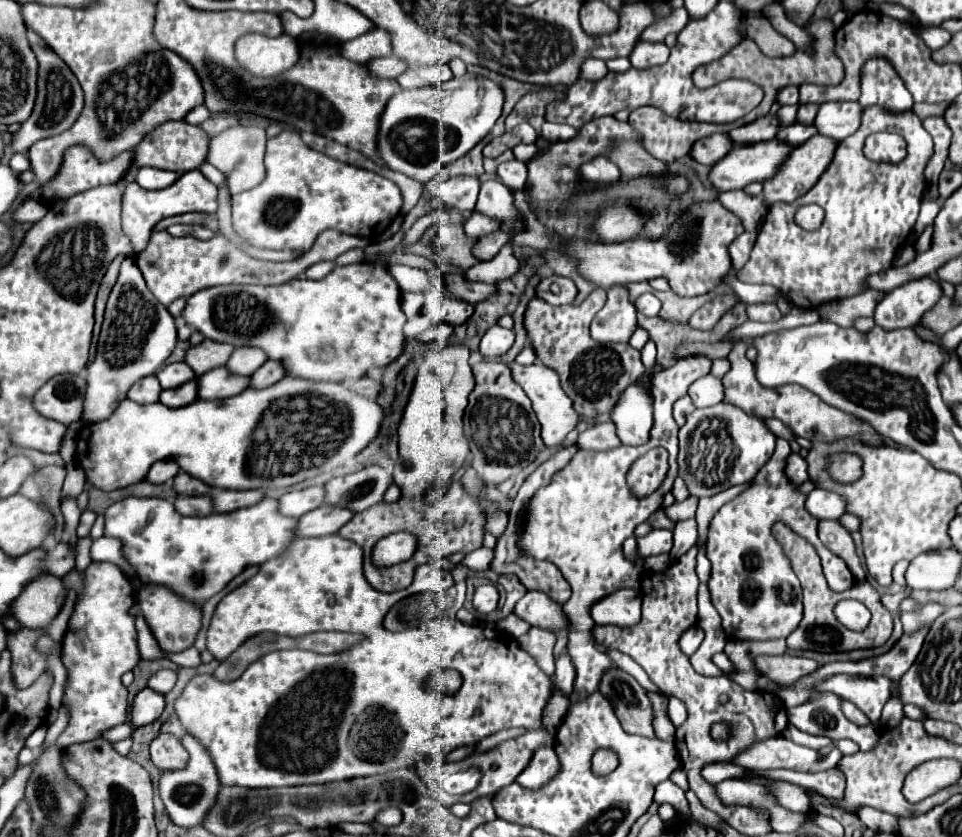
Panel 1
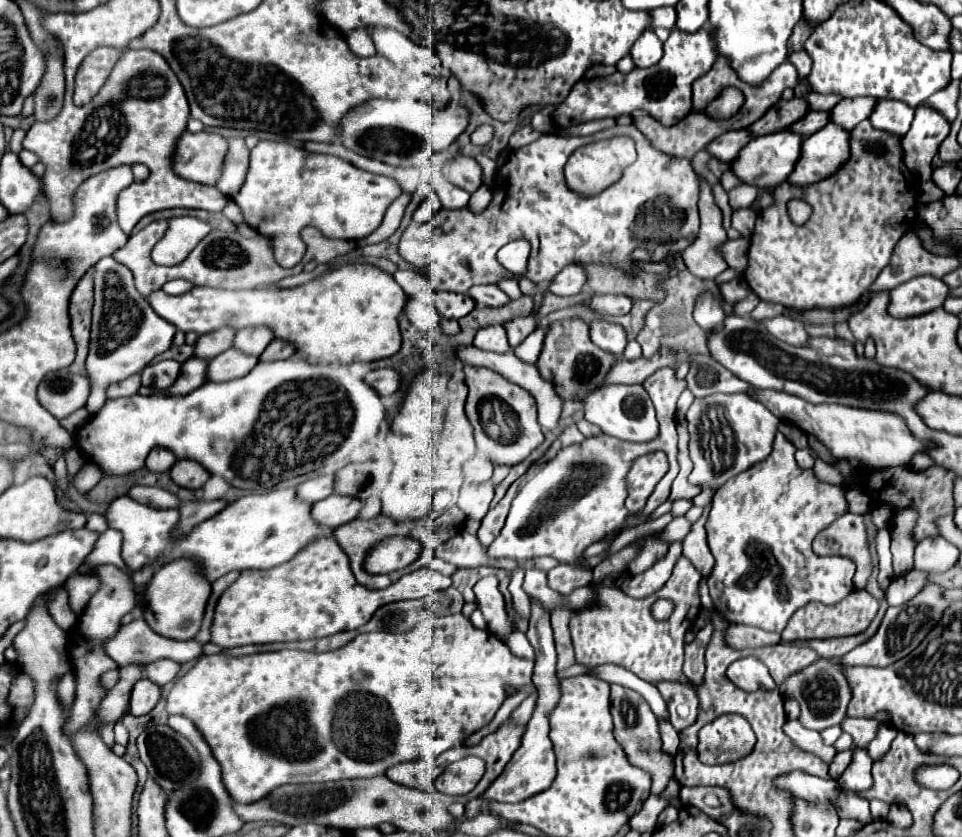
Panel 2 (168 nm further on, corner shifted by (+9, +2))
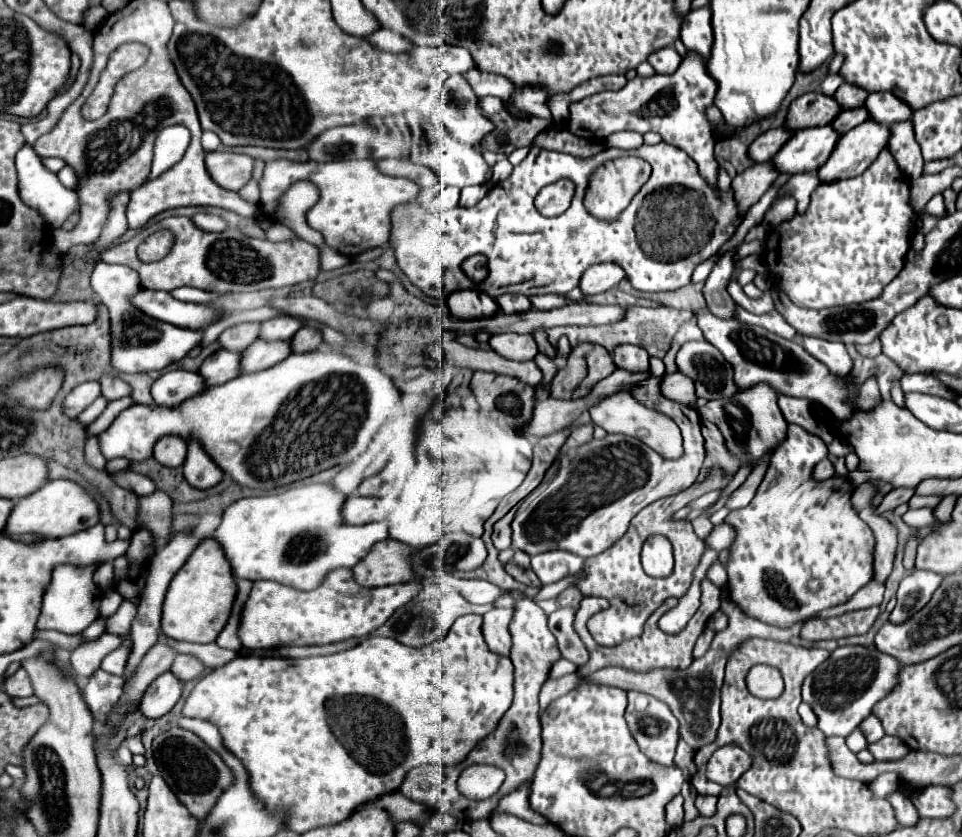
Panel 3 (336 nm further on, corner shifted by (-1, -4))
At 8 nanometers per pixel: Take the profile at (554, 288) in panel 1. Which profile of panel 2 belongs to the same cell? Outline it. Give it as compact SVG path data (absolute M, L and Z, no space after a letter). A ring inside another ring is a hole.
M569 265L565 267L557 277L555 281L549 285L549 291L555 293L555 295L563 295L563 297L569 297L569 295L577 295L583 291L587 283L587 273L581 265Z

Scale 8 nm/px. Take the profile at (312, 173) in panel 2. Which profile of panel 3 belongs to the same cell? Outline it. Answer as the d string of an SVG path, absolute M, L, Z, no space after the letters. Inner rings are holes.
M275 159L265 163L263 177L259 181L261 199L259 209L263 217L277 223L277 209L281 195L297 181L311 181L319 189L319 201L307 211L307 223L311 229L323 233L325 243L341 255L355 257L367 249L381 247L391 235L391 211L395 205L409 203L417 197L419 185L401 177L387 177L377 171L371 159L343 159L331 163L299 163L289 159Z

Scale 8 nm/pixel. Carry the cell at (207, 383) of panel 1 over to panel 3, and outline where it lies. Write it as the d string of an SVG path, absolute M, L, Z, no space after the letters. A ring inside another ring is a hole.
M257 339L255 343L251 343L241 353L241 373L263 371L263 369L273 367L275 363L283 361L287 355L291 355L289 341L283 341L283 343L273 341L273 343L269 343L269 341Z

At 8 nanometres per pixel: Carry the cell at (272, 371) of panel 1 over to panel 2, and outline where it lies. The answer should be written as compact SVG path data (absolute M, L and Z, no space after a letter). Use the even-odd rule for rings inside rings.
M275 339L267 345L265 353L261 353L261 361L277 361L277 359L289 359L297 353L297 347L283 341L283 339Z

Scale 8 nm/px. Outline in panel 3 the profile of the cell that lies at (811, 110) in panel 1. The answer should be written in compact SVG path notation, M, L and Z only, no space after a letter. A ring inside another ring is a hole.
M845 85L839 87L839 91L835 91L835 99L839 99L839 105L843 109L851 109L851 107L861 107L863 101L867 97L867 91L859 89L859 87L853 87L853 85Z

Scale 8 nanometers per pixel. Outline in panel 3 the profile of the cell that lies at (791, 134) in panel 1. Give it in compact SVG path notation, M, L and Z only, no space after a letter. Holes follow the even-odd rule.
M857 107L857 109L849 109L849 111L841 111L833 121L831 127L835 127L835 131L839 131L841 135L847 133L849 129L861 125L863 121L867 121L869 115L865 111L865 107Z

